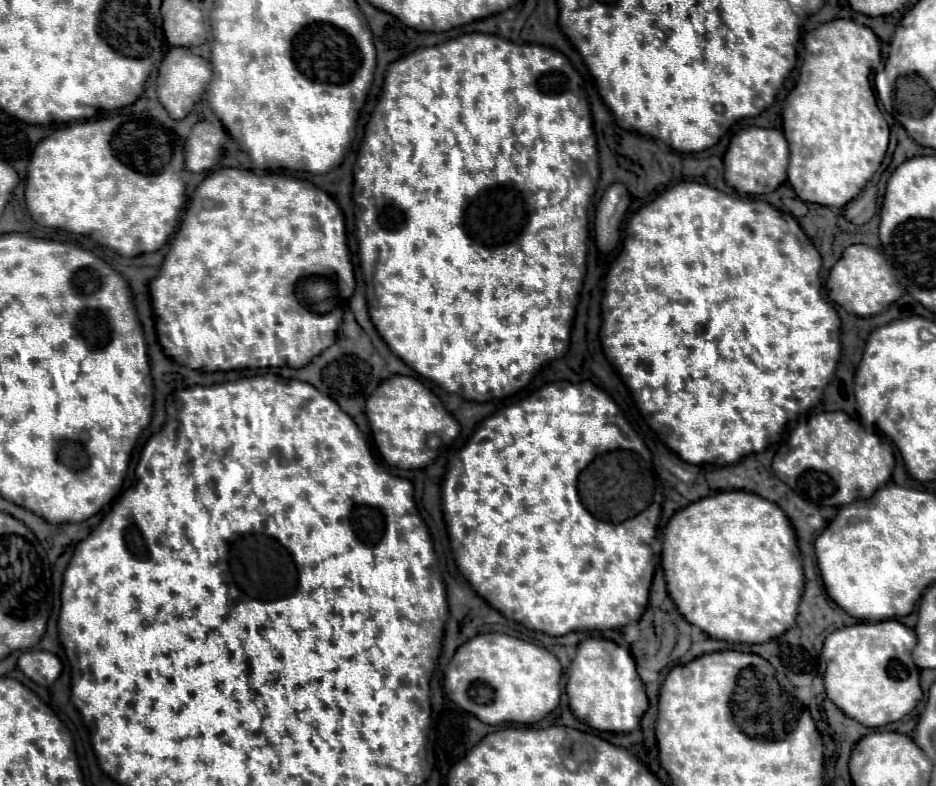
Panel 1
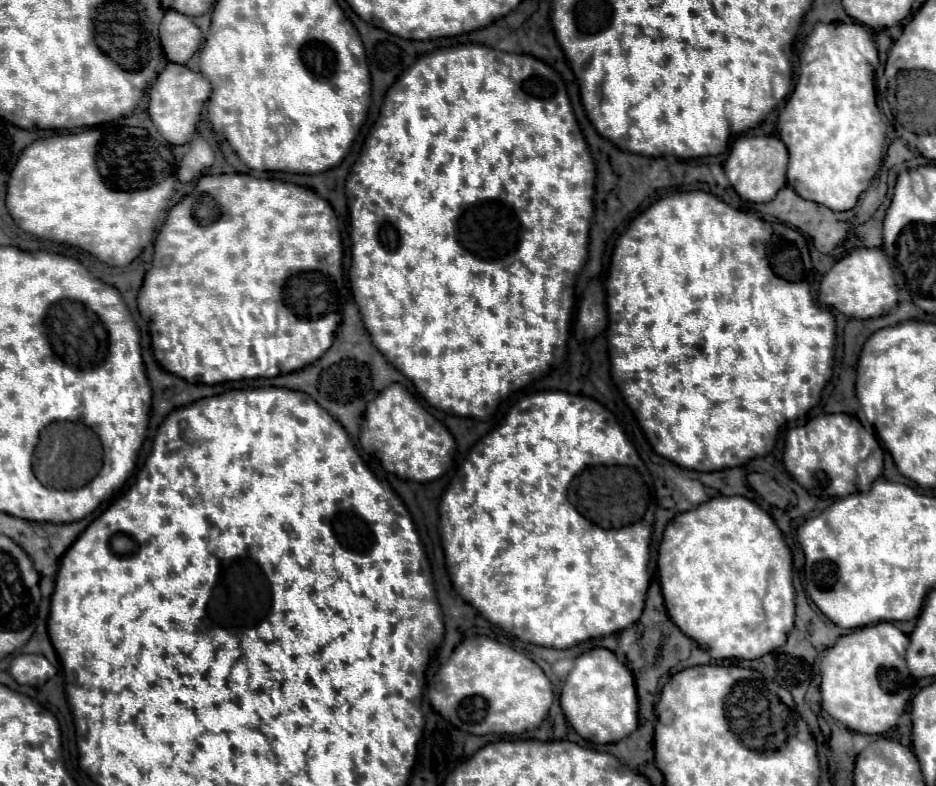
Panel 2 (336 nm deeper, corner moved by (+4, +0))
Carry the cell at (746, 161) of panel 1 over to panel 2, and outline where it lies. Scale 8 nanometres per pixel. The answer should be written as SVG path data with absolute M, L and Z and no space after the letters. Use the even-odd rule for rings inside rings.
M744 136L738 138L724 162L726 176L740 198L750 202L770 202L786 186L786 164L788 152L780 138L776 136Z

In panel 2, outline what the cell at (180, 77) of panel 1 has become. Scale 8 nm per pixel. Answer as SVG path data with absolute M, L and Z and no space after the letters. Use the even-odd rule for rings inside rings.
M170 62L160 72L156 82L152 84L148 96L150 96L148 114L150 114L150 120L154 122L156 130L162 134L162 138L168 144L180 146L180 144L190 142L196 134L196 124L200 120L202 106L210 96L210 82L200 72L192 72L188 66Z

